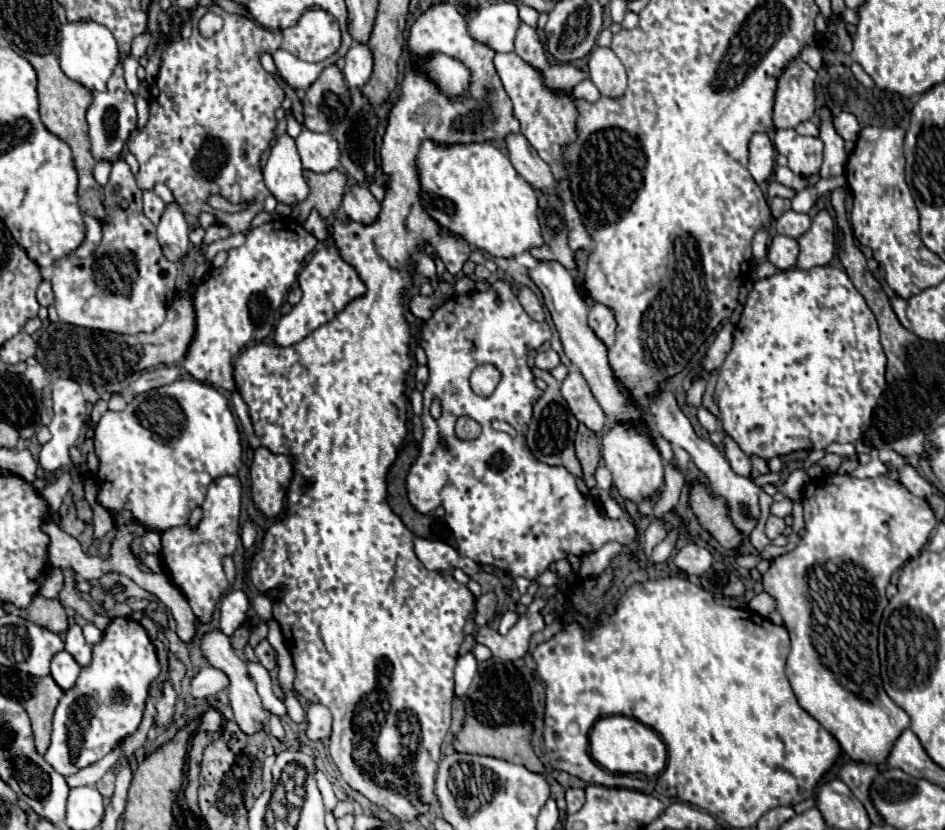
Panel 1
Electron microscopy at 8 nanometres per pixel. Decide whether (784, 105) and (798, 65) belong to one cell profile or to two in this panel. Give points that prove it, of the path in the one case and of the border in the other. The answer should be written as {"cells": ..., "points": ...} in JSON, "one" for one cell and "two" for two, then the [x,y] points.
{"cells":"one","points":[[785,82]]}

